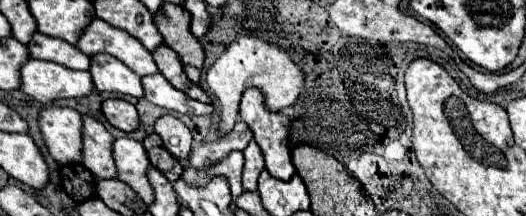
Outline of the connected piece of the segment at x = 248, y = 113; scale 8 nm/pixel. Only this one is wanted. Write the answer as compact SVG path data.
M250 87L244 91L242 95L242 103L240 103L240 119L248 123L248 127L254 133L256 143L260 145L264 159L266 159L266 169L270 171L272 177L278 177L282 181L288 181L296 171L294 171L294 163L292 163L292 153L288 147L288 139L290 139L290 123L292 117L284 115L284 113L274 113L270 109L266 109L264 105L264 95L260 89Z

